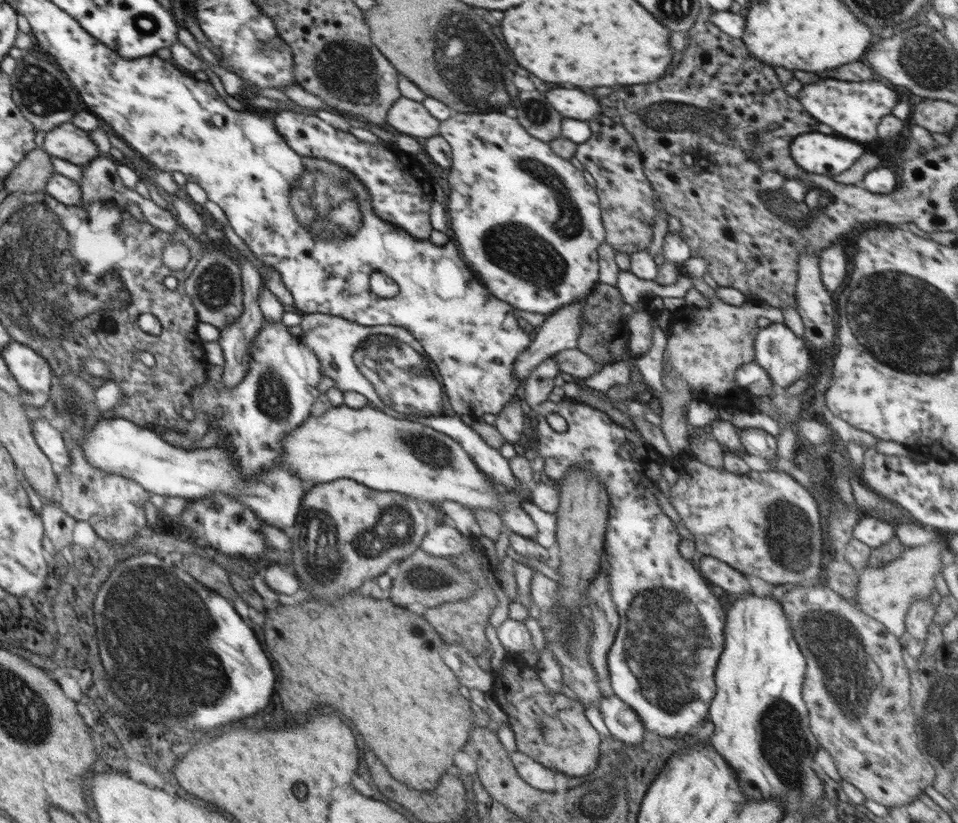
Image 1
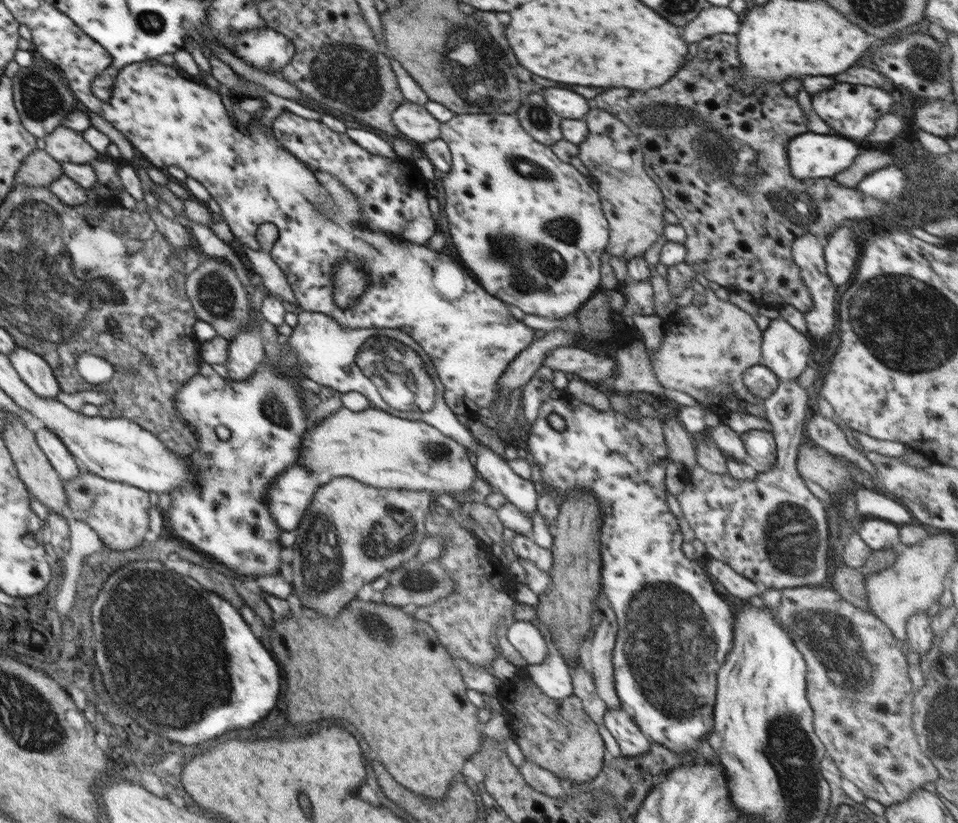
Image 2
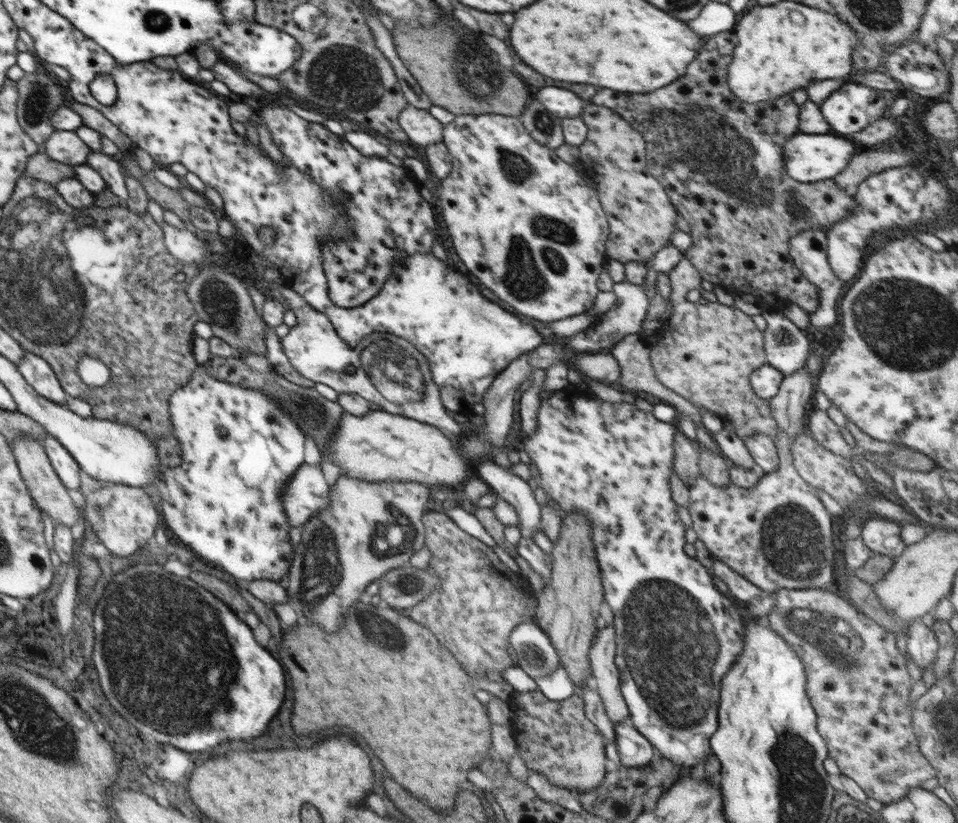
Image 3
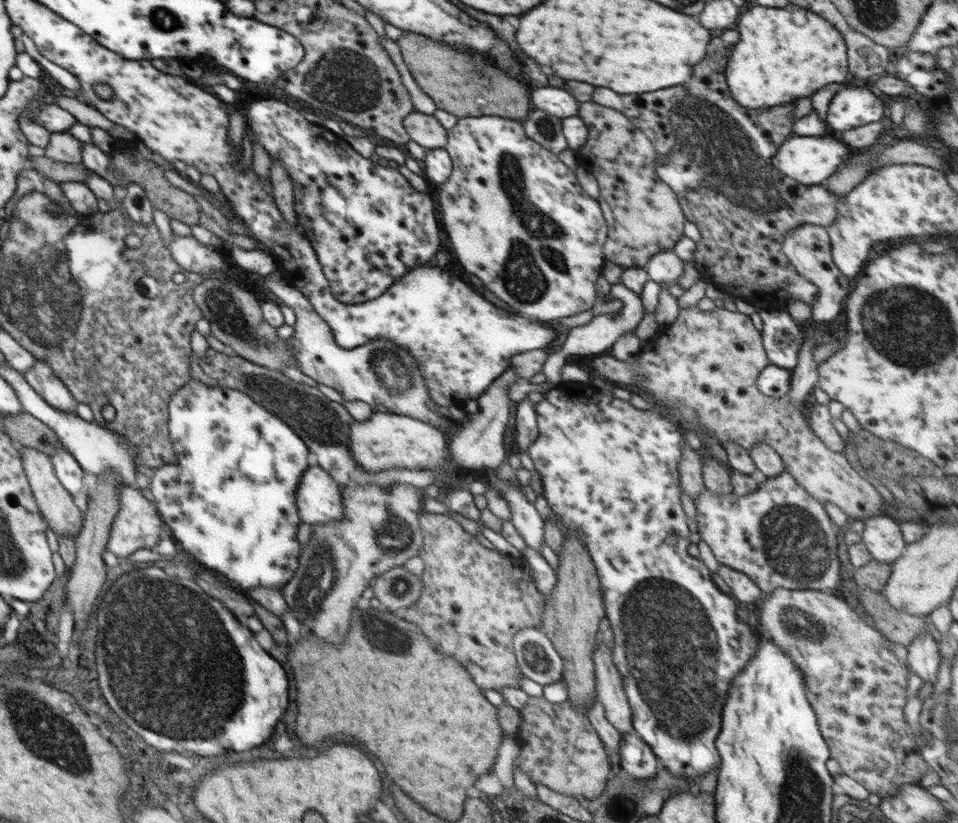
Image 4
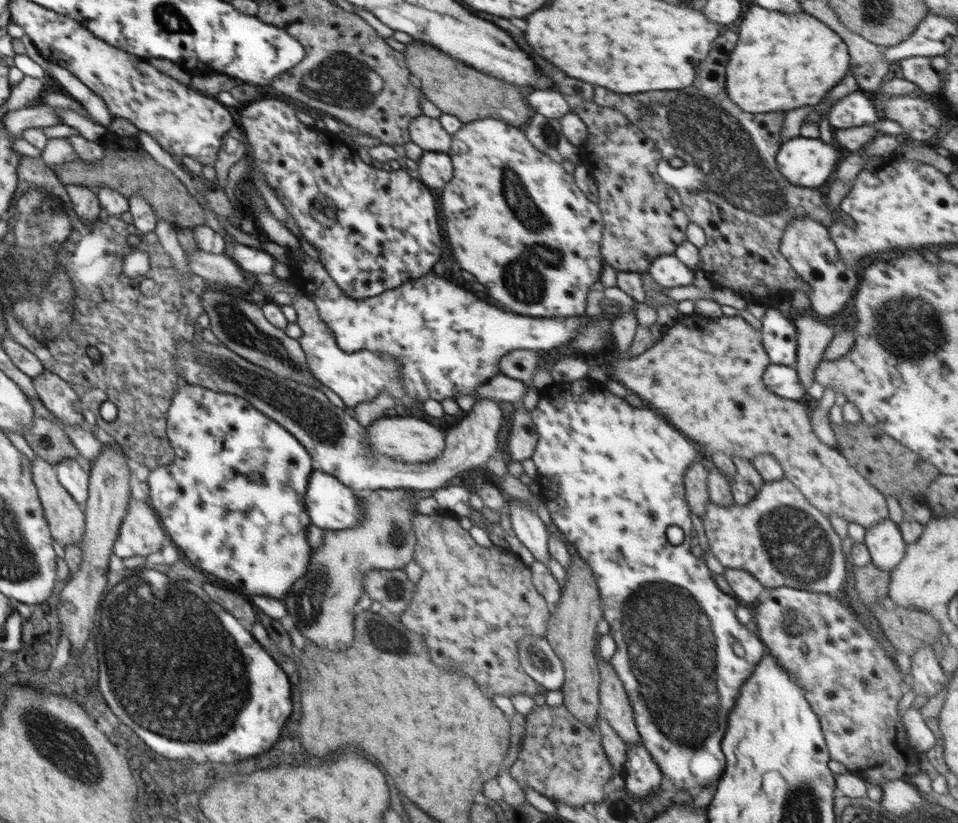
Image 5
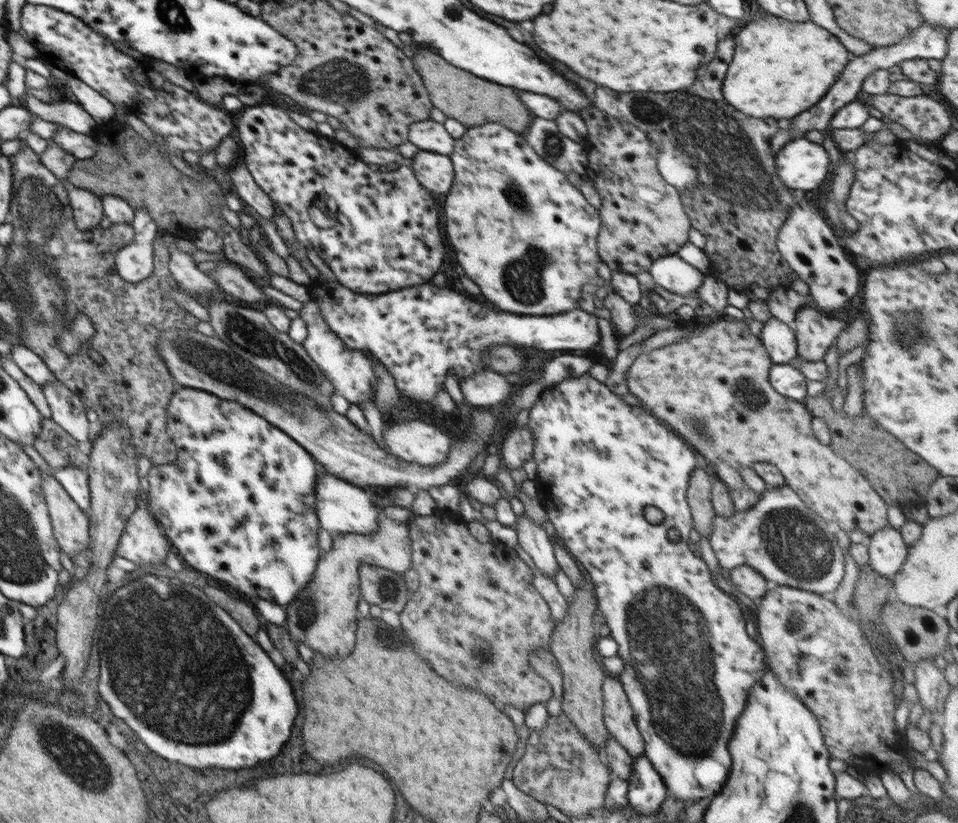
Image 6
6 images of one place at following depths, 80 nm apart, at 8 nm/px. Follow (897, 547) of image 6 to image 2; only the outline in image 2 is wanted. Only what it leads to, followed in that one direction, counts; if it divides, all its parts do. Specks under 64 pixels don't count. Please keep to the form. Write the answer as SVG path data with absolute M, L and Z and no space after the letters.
M885 519L857 521L854 532L874 550L897 548L900 545L899 525Z

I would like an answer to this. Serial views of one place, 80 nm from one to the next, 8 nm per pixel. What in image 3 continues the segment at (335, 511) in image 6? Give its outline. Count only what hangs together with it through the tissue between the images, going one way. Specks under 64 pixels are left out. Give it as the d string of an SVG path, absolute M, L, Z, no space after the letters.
M320 464L300 465L283 488L283 507L290 528L305 526L313 516L329 508L330 487Z

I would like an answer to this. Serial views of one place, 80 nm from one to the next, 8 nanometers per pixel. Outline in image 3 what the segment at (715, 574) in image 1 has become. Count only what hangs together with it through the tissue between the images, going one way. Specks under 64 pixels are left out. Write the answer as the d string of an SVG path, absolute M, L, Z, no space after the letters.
M714 559L712 570L714 570L714 574L716 574L718 578L727 584L730 597L737 603L750 602L752 598L761 598L764 596L764 592L755 584L752 584L747 578L738 574L722 561Z

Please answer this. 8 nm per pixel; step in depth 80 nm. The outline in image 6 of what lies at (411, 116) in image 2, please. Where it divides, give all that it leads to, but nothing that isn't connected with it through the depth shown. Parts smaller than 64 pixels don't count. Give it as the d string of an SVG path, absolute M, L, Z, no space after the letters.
M432 119L414 122L409 126L408 140L419 150L450 156L454 150L455 138L445 129L443 123Z

